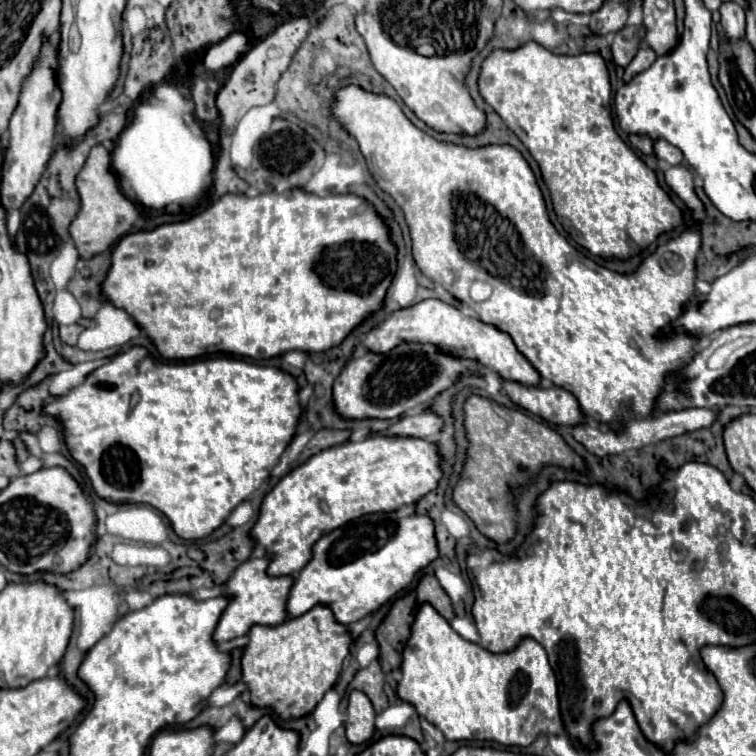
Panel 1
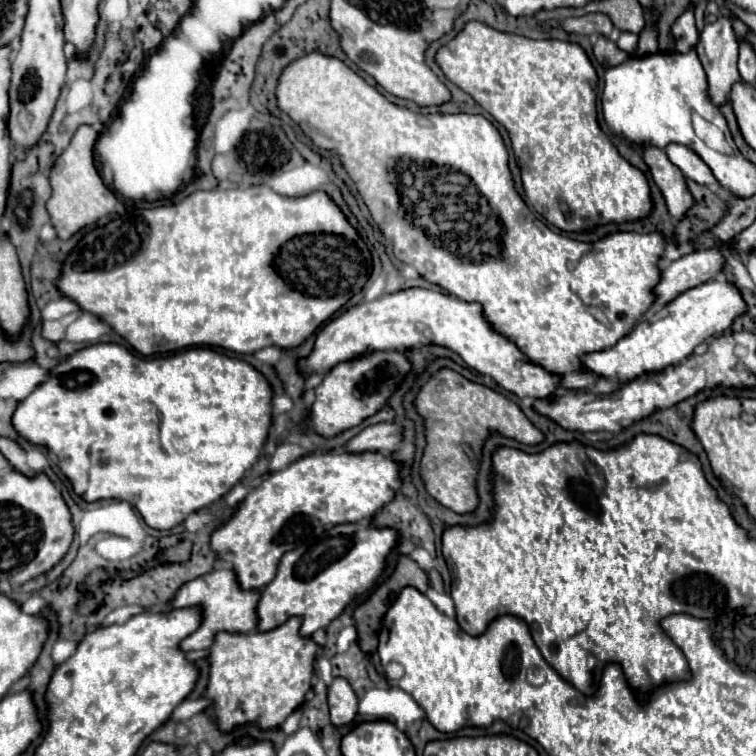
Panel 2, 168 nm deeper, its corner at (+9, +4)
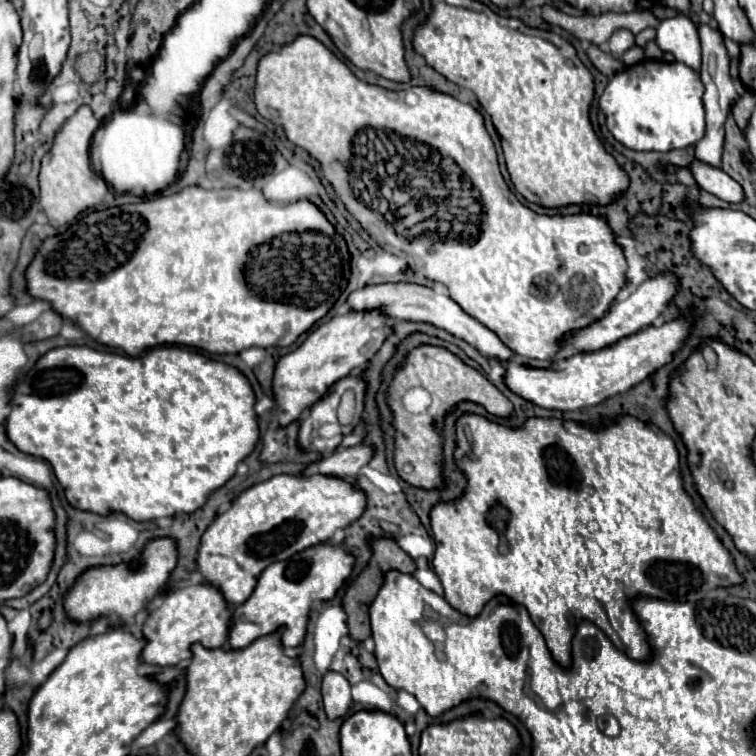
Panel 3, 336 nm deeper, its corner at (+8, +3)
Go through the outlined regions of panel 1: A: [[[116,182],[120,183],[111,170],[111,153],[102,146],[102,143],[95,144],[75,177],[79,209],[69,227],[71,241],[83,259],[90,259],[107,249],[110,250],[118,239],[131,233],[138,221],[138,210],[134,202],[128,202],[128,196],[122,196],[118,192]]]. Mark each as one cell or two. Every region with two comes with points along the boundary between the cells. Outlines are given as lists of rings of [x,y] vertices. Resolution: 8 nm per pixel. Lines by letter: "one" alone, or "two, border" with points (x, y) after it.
A: one

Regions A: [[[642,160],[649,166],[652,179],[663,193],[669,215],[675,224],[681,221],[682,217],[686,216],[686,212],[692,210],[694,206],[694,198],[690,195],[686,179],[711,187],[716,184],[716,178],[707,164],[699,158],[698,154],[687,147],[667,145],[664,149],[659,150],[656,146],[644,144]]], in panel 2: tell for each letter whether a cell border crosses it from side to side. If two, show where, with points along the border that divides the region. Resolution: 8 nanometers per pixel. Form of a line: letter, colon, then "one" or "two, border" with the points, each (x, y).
A: two, border (664, 149), (666, 157), (686, 178)

